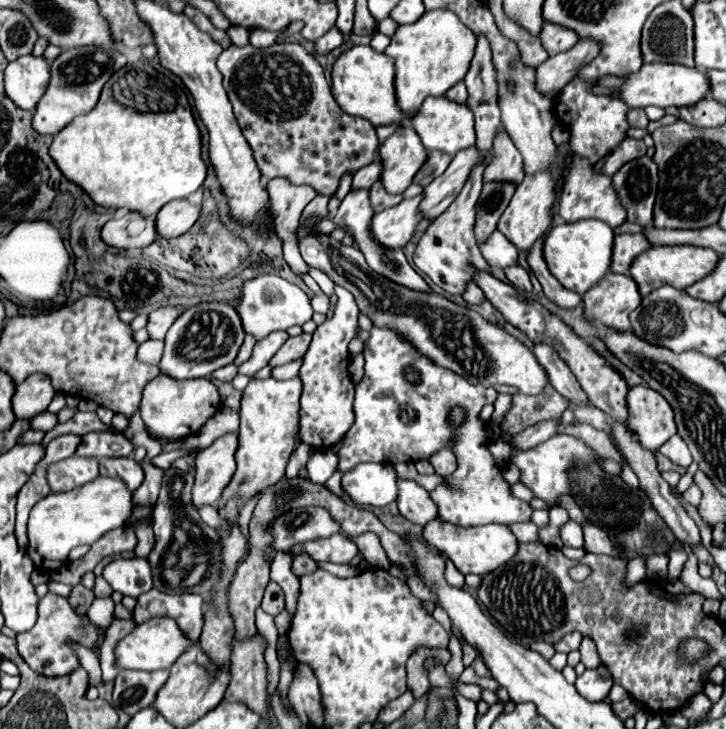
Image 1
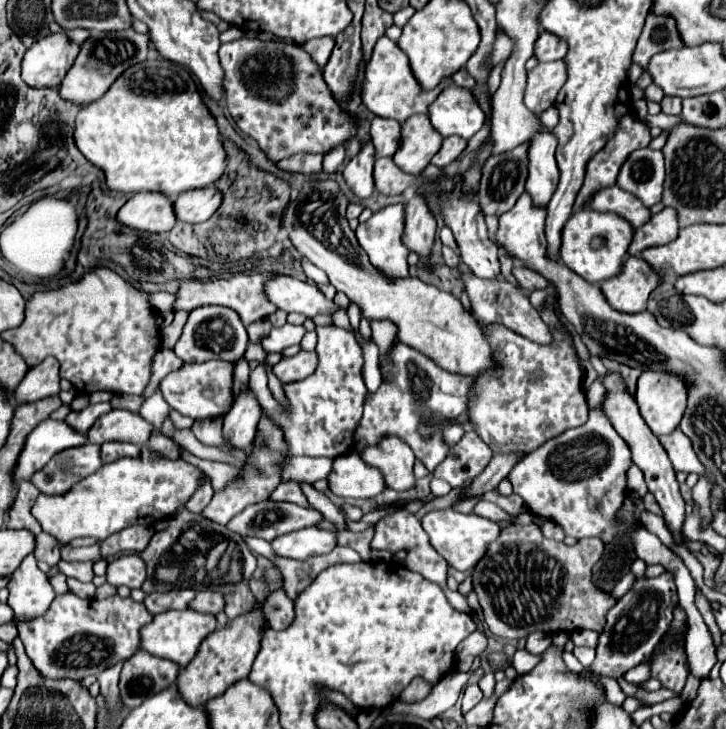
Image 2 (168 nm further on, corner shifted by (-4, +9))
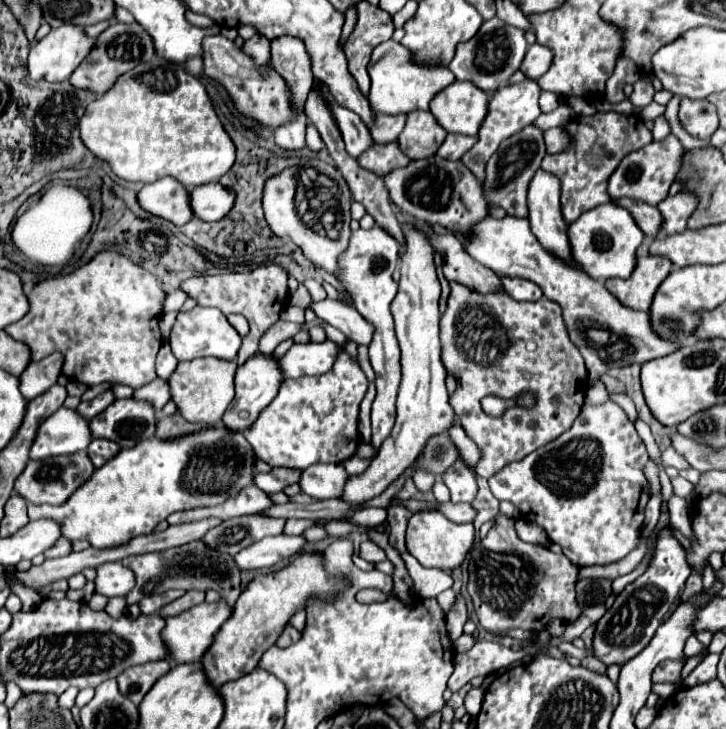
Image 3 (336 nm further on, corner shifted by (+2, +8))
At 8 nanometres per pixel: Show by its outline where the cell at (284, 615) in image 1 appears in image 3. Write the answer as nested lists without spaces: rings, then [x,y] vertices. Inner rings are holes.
[[[201,539],[191,545],[179,547],[179,549],[167,549],[163,553],[145,553],[145,555],[127,557],[125,565],[137,577],[137,585],[127,595],[129,605],[139,603],[143,599],[143,593],[147,593],[147,589],[153,589],[153,585],[157,585],[161,591],[175,589],[175,581],[195,581],[195,585],[199,585],[199,591],[213,589],[219,595],[223,595],[223,599],[227,601],[229,607],[235,605],[235,601],[241,593],[241,571],[237,569],[233,555],[215,553],[215,549],[207,549],[207,545],[203,545]]]

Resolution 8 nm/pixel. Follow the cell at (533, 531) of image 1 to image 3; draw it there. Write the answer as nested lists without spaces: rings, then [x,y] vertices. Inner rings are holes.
[[[451,501],[439,505],[439,511],[447,519],[451,519],[455,523],[473,523],[475,521],[475,515],[477,515],[477,511],[475,511],[473,505],[467,505],[467,503],[451,503]]]

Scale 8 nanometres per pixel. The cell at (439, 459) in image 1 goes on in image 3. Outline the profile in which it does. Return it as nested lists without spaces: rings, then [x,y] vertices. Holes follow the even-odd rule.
[[[459,457],[459,461],[455,461],[455,465],[447,469],[447,473],[441,479],[449,487],[453,503],[461,503],[461,501],[471,503],[477,493],[475,477],[477,477],[475,471],[467,469],[467,465],[463,465],[463,459]]]

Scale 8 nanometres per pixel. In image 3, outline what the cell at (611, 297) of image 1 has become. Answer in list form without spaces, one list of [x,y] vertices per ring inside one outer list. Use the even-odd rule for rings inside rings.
[[[644,233],[644,241],[636,253],[637,264],[629,279],[605,281],[607,291],[623,301],[623,305],[627,305],[629,309],[649,311],[657,287],[663,283],[673,267],[671,261],[667,261],[665,257],[650,255],[649,247],[654,240]]]

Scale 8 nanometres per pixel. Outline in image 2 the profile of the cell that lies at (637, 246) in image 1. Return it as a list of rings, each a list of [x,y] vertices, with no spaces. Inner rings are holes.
[[[663,208],[659,214],[653,216],[645,228],[635,230],[633,244],[629,246],[629,254],[639,256],[649,246],[661,246],[675,240],[679,234],[679,220],[675,208]]]

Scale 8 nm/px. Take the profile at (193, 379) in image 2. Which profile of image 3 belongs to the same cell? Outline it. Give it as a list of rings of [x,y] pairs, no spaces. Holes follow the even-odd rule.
[[[201,357],[191,361],[181,361],[177,369],[167,379],[171,401],[177,405],[179,415],[189,423],[213,425],[221,423],[221,417],[229,403],[233,401],[233,377],[237,371],[237,361],[225,361],[215,357]]]

